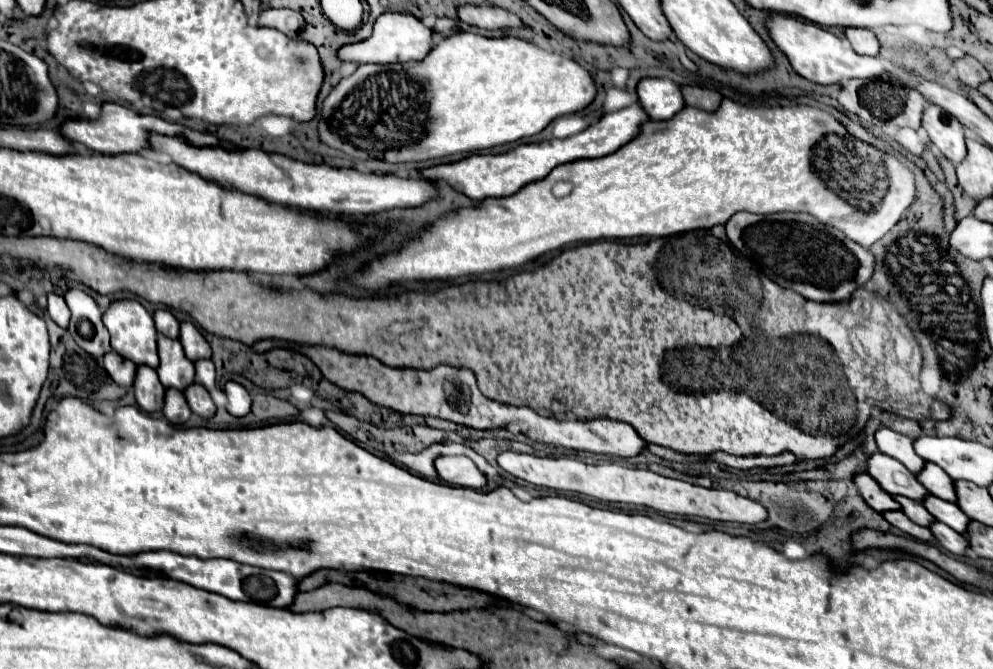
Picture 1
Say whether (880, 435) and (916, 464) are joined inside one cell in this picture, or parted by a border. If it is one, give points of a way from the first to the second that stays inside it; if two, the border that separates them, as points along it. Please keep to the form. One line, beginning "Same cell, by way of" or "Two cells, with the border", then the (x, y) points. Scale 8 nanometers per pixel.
Same cell, by way of (898, 452)

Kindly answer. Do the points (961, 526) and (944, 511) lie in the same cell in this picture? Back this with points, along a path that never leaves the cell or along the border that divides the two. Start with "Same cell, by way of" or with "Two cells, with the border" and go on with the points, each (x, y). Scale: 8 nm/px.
Same cell, by way of (951, 517)

